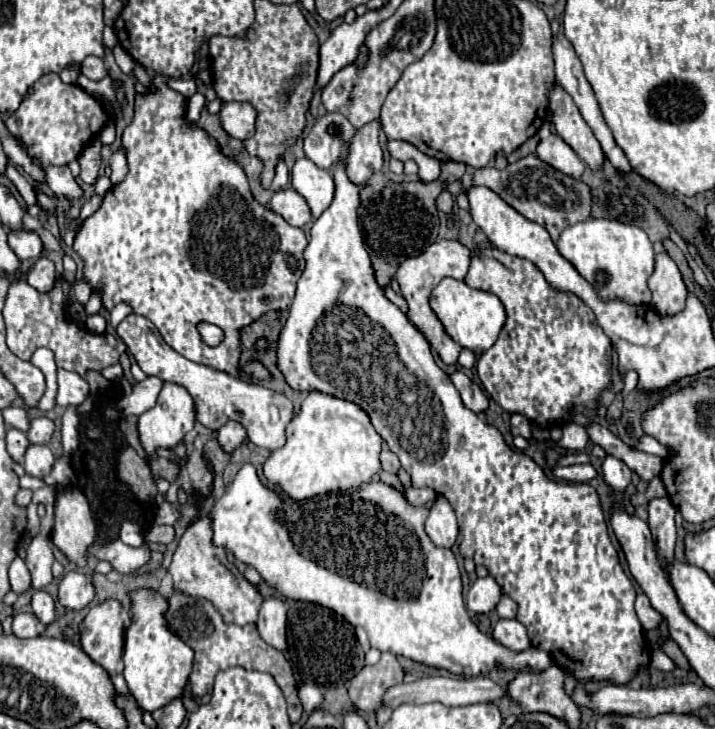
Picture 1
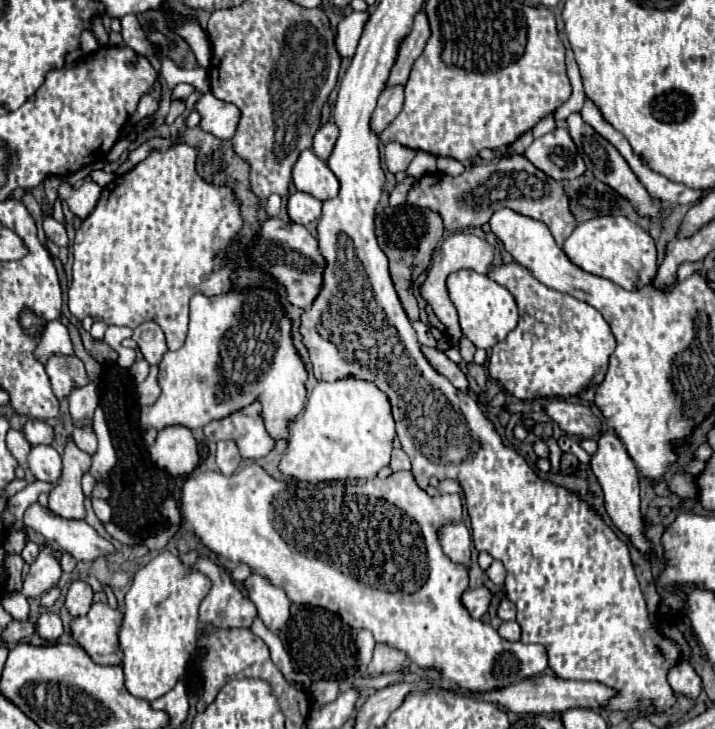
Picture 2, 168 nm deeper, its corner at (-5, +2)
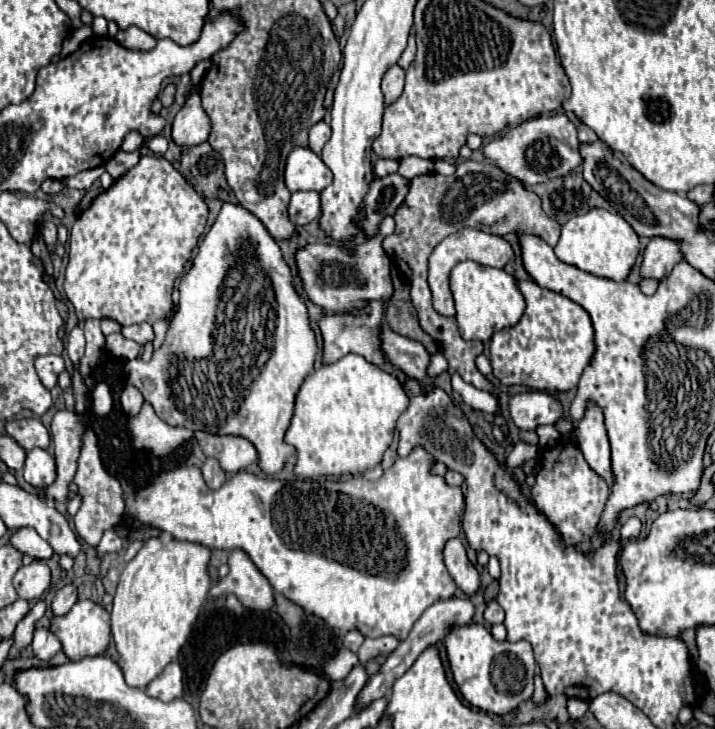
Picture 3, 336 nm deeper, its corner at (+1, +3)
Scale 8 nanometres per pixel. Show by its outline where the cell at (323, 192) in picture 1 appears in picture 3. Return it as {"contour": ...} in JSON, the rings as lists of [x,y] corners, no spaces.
{"contour":[[[296,147],[288,161],[284,173],[286,187],[294,191],[322,191],[332,183],[332,171],[324,165],[324,161],[312,153],[310,149]]]}

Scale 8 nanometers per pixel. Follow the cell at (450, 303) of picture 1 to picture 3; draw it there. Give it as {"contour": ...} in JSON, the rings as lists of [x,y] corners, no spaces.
{"contour":[[[462,261],[450,273],[450,289],[456,303],[456,321],[464,339],[478,339],[486,343],[494,333],[512,327],[524,313],[524,297],[516,287],[516,279],[502,269],[484,267],[476,261]]]}

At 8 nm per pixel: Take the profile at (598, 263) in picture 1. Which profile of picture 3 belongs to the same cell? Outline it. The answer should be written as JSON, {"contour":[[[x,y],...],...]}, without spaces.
{"contour":[[[590,209],[584,215],[572,217],[562,227],[562,235],[558,245],[554,247],[554,253],[560,261],[574,265],[586,273],[592,273],[596,277],[624,281],[638,259],[640,237],[630,227],[630,223],[624,221],[618,213],[610,213],[606,209]]]}

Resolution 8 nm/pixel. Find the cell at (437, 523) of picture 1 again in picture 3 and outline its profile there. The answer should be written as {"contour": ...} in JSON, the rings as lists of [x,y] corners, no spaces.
{"contour":[[[458,537],[450,539],[446,543],[446,547],[444,547],[444,563],[446,563],[446,569],[450,571],[452,579],[456,581],[456,585],[466,595],[472,595],[472,593],[478,591],[478,587],[480,587],[478,571],[470,563],[470,559],[466,555],[466,549],[464,549],[464,545],[462,545],[462,541]]]}

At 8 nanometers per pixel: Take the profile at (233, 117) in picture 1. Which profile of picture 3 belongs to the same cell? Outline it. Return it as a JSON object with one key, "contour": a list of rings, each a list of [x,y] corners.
{"contour":[[[194,91],[188,95],[184,107],[178,111],[172,123],[172,139],[178,145],[198,145],[208,141],[212,121],[202,109],[200,95]]]}

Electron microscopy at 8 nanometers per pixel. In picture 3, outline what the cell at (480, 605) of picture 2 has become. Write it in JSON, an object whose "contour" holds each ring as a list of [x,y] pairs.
{"contour":[[[450,597],[450,599],[446,599],[446,601],[438,601],[438,603],[430,605],[430,607],[422,613],[422,617],[416,621],[416,625],[414,625],[414,629],[410,631],[410,635],[398,645],[398,649],[396,649],[394,653],[388,655],[388,659],[386,659],[386,663],[382,665],[380,673],[376,673],[376,675],[370,677],[370,681],[366,683],[366,687],[362,689],[362,693],[360,693],[360,697],[358,697],[358,705],[366,705],[366,703],[374,701],[374,697],[382,697],[382,693],[388,693],[388,689],[394,685],[394,681],[396,681],[400,675],[404,675],[404,673],[412,667],[412,663],[418,659],[418,655],[420,655],[424,649],[428,649],[428,647],[432,647],[434,643],[438,643],[438,641],[448,633],[450,625],[466,625],[466,623],[470,623],[470,621],[472,621],[472,615],[474,615],[474,603],[470,601],[470,597]]]}

